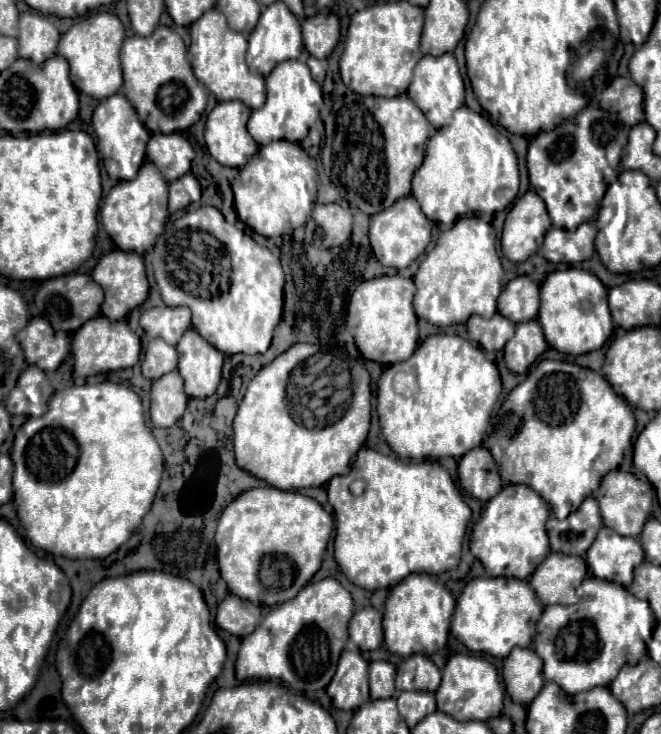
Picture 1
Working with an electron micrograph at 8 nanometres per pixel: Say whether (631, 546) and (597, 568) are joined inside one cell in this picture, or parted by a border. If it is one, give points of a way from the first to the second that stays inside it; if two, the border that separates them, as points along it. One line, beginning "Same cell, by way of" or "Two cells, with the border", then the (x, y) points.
Same cell, by way of (613, 555)

